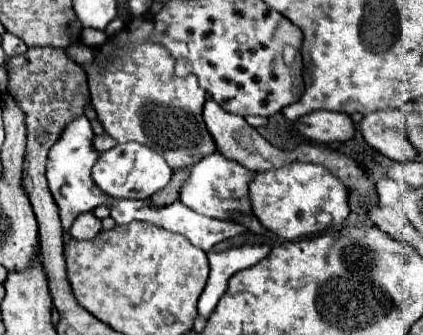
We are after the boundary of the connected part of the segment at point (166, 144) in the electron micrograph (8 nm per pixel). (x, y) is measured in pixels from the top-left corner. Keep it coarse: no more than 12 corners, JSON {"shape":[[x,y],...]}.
{"shape":[[130,24],[94,46],[90,102],[172,170],[216,152],[196,76]]}

